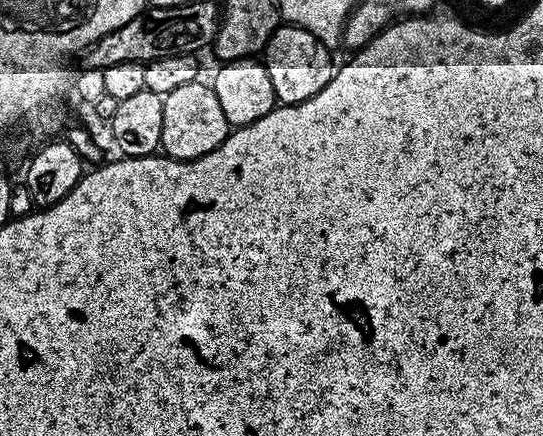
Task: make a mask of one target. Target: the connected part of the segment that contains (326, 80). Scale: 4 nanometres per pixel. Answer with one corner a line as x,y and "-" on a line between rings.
282,25
267,41
263,52
263,62
267,69
267,77
271,77
271,89
275,89
278,104
302,103
319,89
328,85
335,74
334,52
323,46
307,29
292,25

